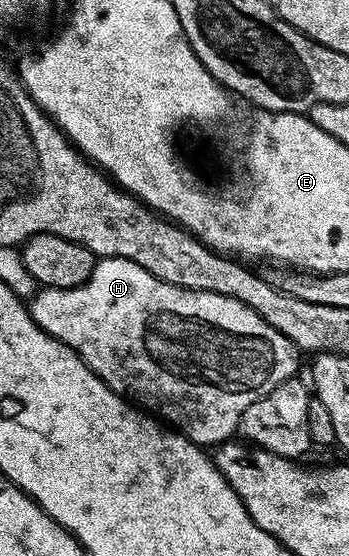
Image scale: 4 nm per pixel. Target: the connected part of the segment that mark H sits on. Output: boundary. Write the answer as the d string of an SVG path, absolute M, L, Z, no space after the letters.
M104 257L95 260L92 275L80 287L39 288L38 292L29 298L28 308L34 322L44 332L63 341L68 347L72 347L72 351L76 351L82 362L112 391L116 391L127 401L143 410L149 411L155 418L161 419L167 426L185 435L189 441L195 441L197 445L203 447L217 447L222 442L231 440L238 433L238 424L244 411L248 411L248 407L252 407L256 399L264 399L268 391L272 391L280 383L295 376L294 368L298 365L298 357L300 358L299 350L295 349L294 344L287 337L280 331L276 331L276 327L269 325L256 311L252 311L252 307L240 303L240 299L232 299L228 295L216 295L212 291L192 291L184 287L176 287L172 283L164 283L156 279L156 275L144 271L144 267L119 257Z

